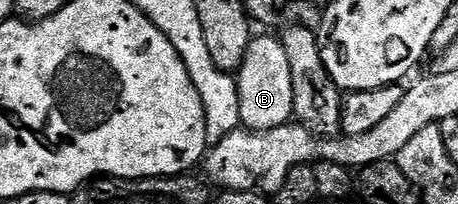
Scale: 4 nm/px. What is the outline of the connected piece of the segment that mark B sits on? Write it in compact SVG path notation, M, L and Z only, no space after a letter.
M277 36L254 37L236 73L241 124L257 134L285 126L295 116L292 66Z

